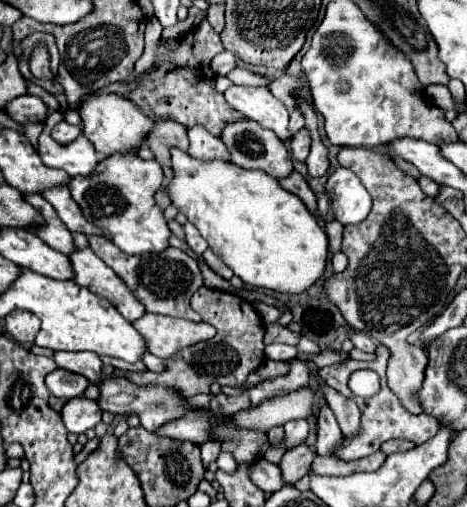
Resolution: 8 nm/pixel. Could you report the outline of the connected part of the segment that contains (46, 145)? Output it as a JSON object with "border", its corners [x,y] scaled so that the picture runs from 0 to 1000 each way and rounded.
{"border":[[[90,258],[81,306],[99,329],[133,333],[146,345],[193,345],[210,321],[210,302],[180,266],[146,286],[128,286],[107,270],[107,258]]]}

